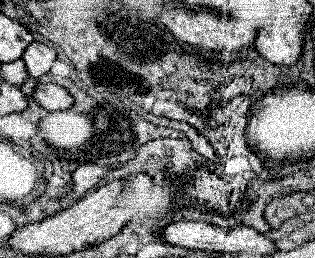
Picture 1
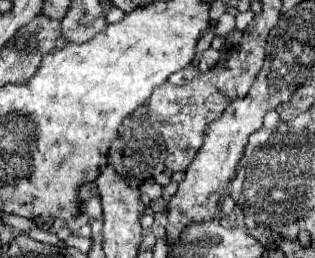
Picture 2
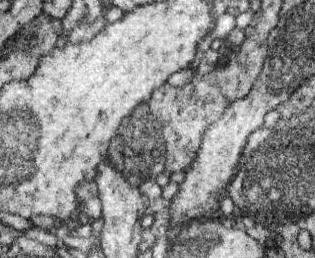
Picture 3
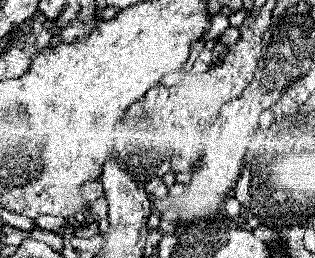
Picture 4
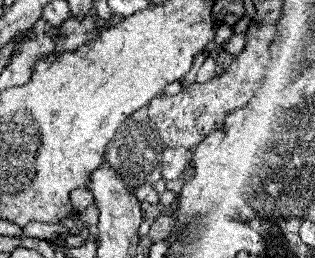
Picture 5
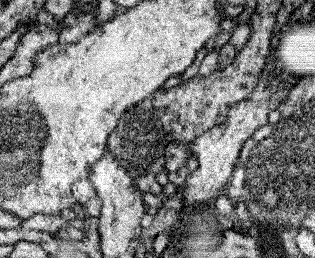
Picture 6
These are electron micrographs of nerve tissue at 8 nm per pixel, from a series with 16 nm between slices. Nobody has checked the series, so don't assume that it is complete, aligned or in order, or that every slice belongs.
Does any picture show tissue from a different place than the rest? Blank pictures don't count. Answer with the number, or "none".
1

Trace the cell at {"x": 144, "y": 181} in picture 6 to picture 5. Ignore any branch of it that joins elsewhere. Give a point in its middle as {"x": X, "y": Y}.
{"x": 146, "y": 193}

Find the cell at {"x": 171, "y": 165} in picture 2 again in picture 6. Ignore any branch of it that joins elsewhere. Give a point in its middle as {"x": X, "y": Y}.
{"x": 187, "y": 111}

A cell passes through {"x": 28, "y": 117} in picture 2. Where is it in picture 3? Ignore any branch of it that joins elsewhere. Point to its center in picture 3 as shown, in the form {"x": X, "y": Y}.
{"x": 43, "y": 137}

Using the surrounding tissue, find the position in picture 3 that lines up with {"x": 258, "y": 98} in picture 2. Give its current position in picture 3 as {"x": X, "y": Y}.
{"x": 258, "y": 98}

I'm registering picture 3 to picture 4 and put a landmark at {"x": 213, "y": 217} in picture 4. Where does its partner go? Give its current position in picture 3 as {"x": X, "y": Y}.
{"x": 207, "y": 217}

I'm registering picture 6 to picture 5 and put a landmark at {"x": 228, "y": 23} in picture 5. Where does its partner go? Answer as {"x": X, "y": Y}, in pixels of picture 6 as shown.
{"x": 231, "y": 15}

